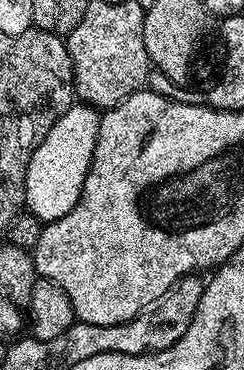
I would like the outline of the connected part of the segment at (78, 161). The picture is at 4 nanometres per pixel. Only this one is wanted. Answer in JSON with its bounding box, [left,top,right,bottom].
[24,103,101,223]

